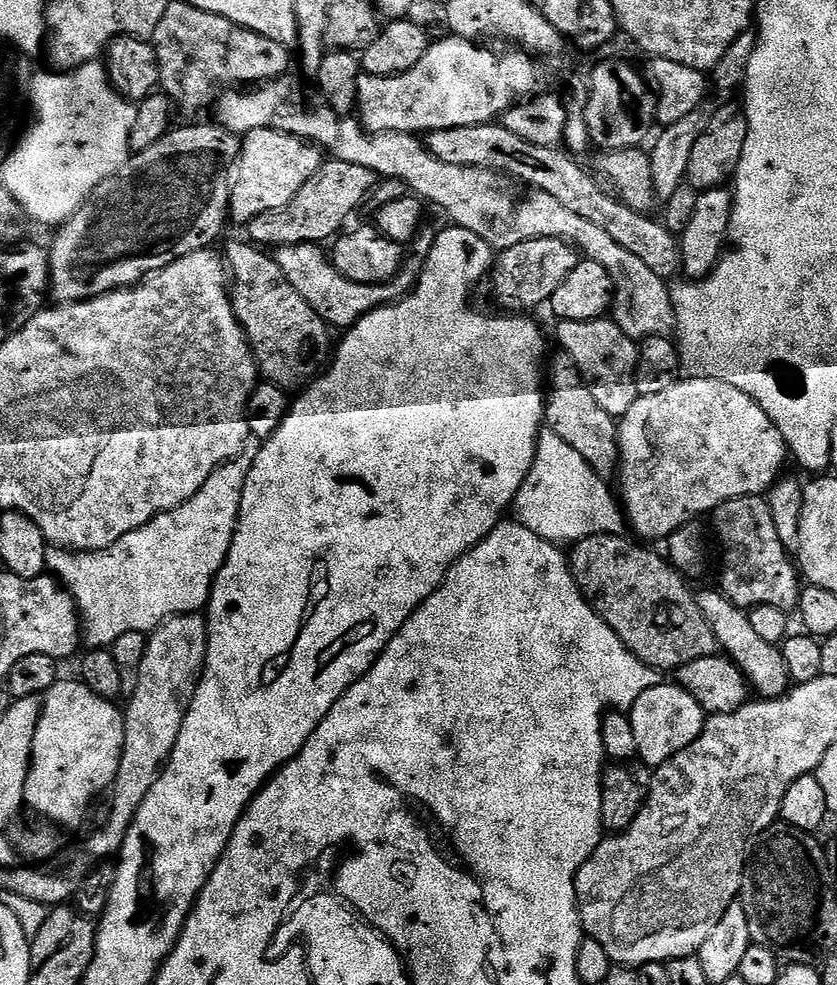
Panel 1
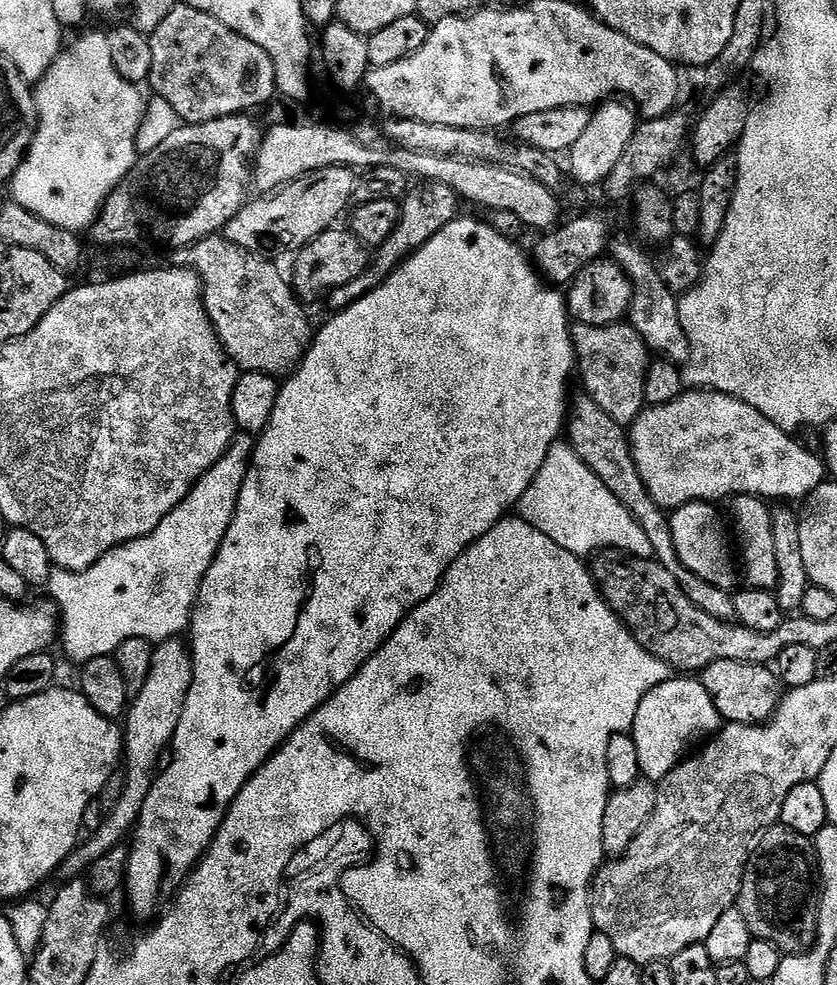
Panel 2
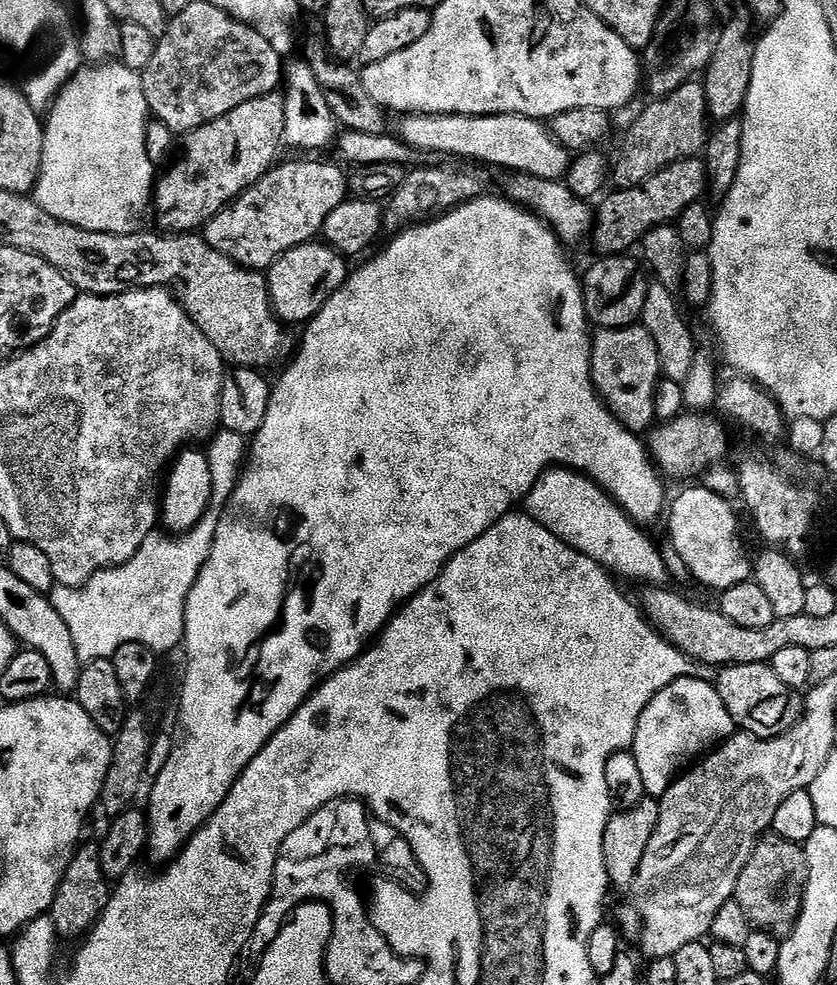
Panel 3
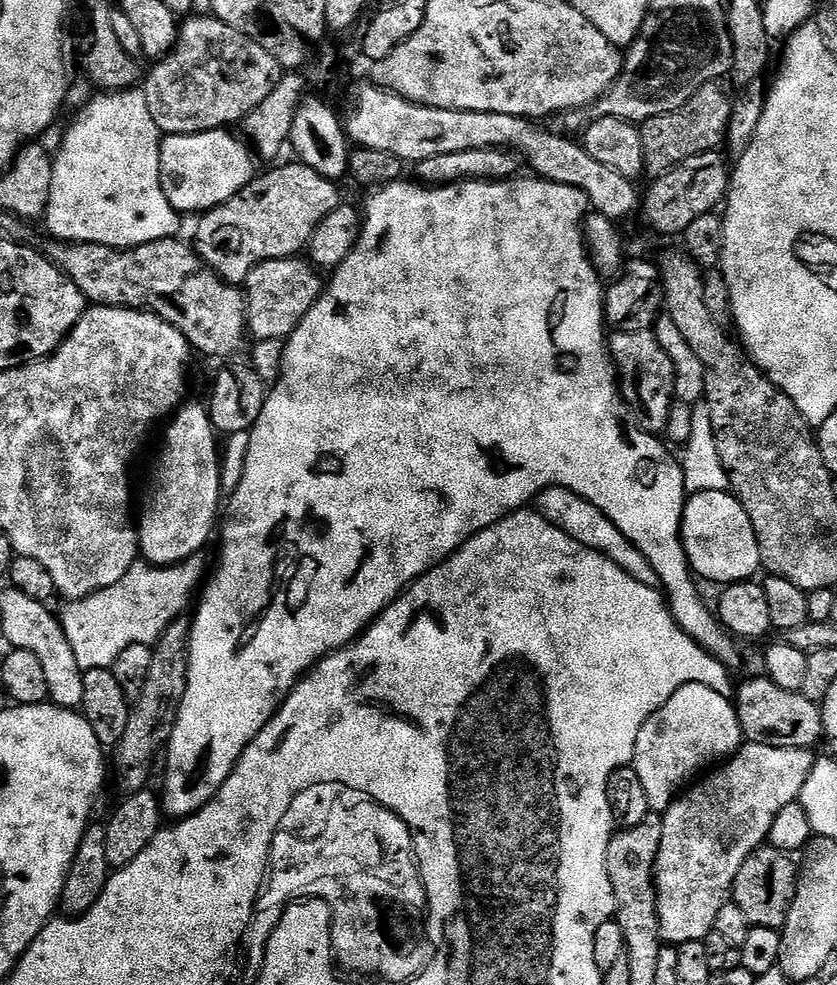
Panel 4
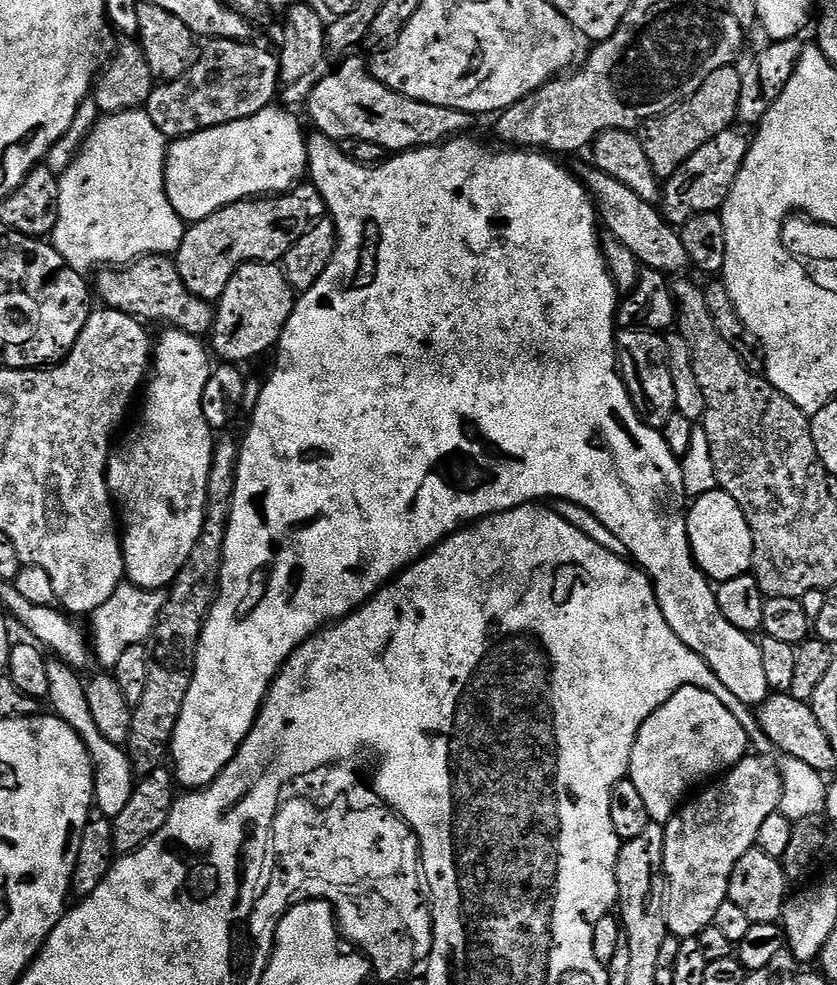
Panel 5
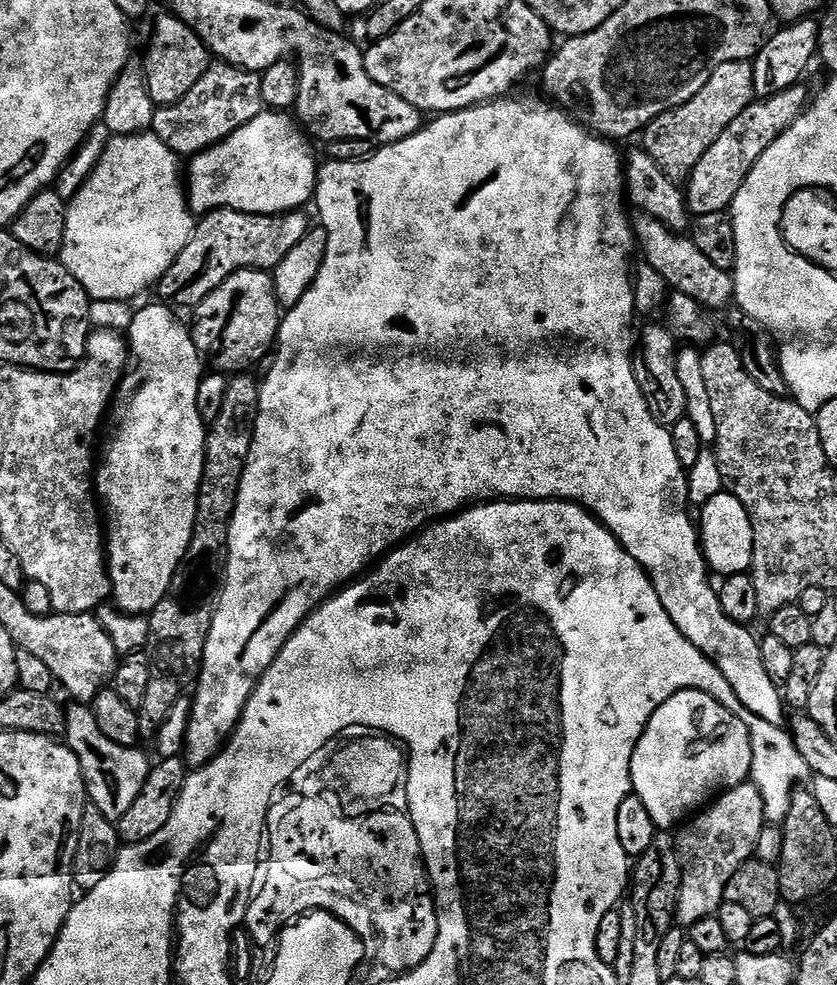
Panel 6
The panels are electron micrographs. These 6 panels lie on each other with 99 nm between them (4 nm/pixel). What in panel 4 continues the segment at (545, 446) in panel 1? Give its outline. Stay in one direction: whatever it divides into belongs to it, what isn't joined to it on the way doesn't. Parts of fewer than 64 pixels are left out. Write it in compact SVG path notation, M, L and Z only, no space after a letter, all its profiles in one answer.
M548 488L536 497L534 504L540 515L558 526L558 530L570 534L570 538L582 542L582 546L601 552L606 558L610 558L610 562L626 570L626 574L630 574L638 582L651 588L659 585L660 576L654 566L650 566L648 559L628 541L626 534L622 534L622 530L618 530L618 526L614 526L614 522L610 522L610 518L606 518L606 514L598 510L598 506L586 502L584 496L571 492L569 488Z

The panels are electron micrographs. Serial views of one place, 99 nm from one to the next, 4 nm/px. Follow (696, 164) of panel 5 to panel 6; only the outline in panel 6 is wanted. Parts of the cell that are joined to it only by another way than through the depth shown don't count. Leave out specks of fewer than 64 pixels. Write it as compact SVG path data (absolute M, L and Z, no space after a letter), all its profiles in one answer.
M797 86L782 90L782 94L757 99L746 106L746 110L742 110L742 114L738 114L738 118L734 118L734 122L726 126L722 138L718 138L718 142L714 142L714 146L710 146L706 154L702 154L698 166L694 166L689 174L686 181L689 213L697 217L728 212L734 198L738 198L738 190L742 190L742 182L746 182L750 170L754 170L758 158L762 158L762 154L766 154L766 150L774 146L776 139L802 115L809 104L810 92L808 96L804 86Z

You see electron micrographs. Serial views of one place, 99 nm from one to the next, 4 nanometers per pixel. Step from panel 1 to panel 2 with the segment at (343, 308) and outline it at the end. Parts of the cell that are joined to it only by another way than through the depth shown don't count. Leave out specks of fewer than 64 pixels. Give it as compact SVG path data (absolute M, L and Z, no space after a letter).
M430 180L409 187L408 195L400 204L398 226L394 226L394 234L390 234L388 241L381 248L375 249L374 259L370 264L371 270L366 270L361 276L354 278L354 282L346 282L346 286L334 288L327 293L326 301L328 300L332 310L348 308L354 302L358 302L358 298L370 294L370 290L382 286L382 282L386 282L395 274L397 266L411 258L419 248L426 246L426 242L430 242L430 238L434 238L438 230L450 226L450 222L454 222L461 215L460 207L460 195L442 182Z

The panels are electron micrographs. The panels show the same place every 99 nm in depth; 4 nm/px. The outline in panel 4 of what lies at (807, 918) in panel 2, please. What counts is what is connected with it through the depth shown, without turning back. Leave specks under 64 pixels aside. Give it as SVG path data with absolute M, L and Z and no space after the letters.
M771 846L755 848L742 862L742 870L734 878L731 899L746 914L746 918L757 928L783 929L790 906L794 902L798 864L789 853Z

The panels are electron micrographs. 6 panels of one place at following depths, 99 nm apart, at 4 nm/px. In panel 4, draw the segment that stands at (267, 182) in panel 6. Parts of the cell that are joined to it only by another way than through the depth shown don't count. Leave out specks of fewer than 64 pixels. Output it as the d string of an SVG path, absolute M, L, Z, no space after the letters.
M227 129L199 132L196 135L165 135L159 146L159 182L162 192L173 209L181 214L196 212L203 214L212 208L228 201L234 194L241 192L252 179L255 179L257 170L255 155L249 145L243 140L232 136Z

